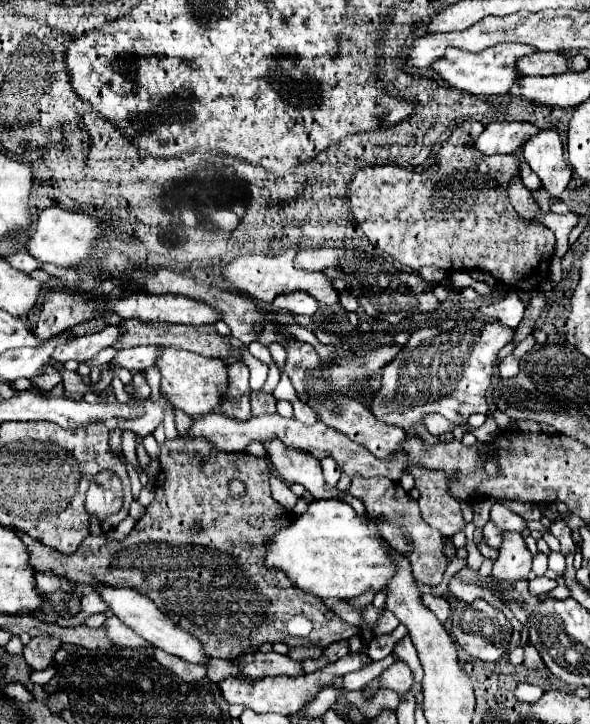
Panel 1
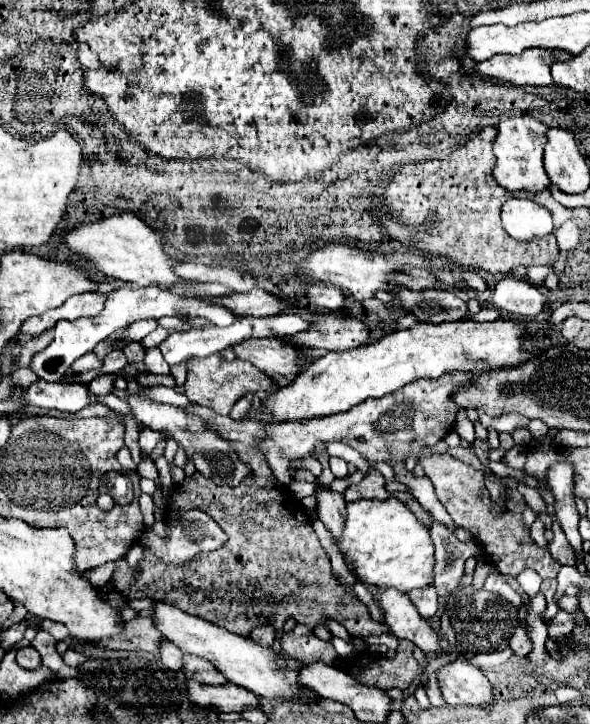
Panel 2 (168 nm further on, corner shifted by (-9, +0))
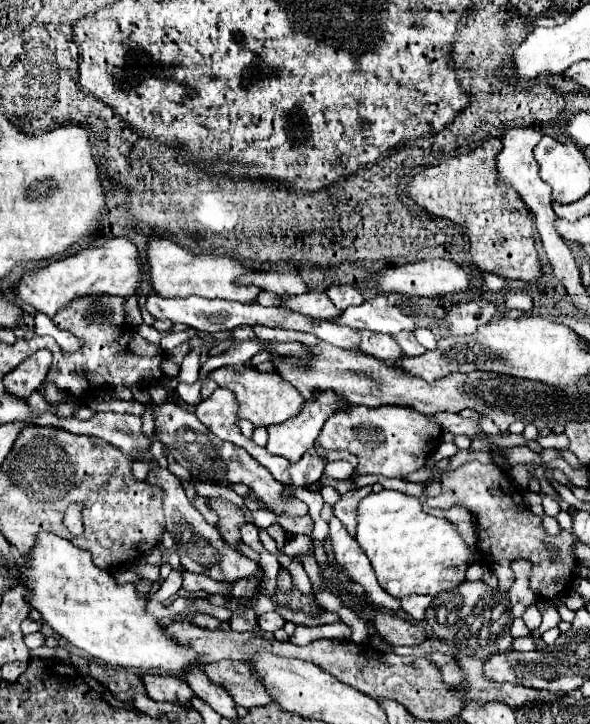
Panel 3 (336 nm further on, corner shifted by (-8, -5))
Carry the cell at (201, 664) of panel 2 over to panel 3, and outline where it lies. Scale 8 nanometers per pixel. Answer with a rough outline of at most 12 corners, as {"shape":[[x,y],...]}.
{"shape":[[242,662],[206,664],[204,674],[238,706],[272,702]]}

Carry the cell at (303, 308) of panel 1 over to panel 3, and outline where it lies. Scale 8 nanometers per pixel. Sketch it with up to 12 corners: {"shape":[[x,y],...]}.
{"shape":[[348,284],[332,286],[326,294],[338,310],[358,306],[364,296]]}

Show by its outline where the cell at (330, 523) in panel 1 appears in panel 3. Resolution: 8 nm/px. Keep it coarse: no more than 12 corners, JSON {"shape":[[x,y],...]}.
{"shape":[[394,490],[360,500],[356,540],[394,598],[464,580],[450,520]]}

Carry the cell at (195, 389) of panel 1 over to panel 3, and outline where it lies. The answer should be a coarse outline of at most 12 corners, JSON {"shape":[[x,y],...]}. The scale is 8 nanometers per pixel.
{"shape":[[224,366],[208,378],[234,392],[254,426],[292,418],[304,398],[276,372]]}

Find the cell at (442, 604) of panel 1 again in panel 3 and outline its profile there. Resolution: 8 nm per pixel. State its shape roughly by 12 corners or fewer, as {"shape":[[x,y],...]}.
{"shape":[[410,594],[402,598],[402,610],[414,620],[424,620],[432,596]]}

